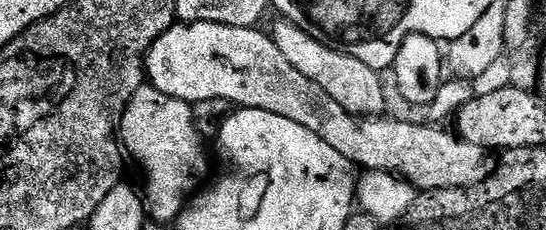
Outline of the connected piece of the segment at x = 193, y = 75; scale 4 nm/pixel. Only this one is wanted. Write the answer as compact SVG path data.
M175 22L146 52L146 78L149 86L191 105L200 101L223 99L239 108L264 109L268 113L276 113L276 117L288 117L288 121L296 121L296 125L312 129L320 141L328 141L328 145L332 145L332 149L336 149L336 153L343 155L355 168L385 171L388 175L399 176L422 193L473 187L475 183L481 183L487 178L487 152L483 148L459 139L457 134L450 132L449 135L438 127L425 127L422 123L401 123L398 119L386 119L387 117L359 117L348 113L333 97L328 97L328 93L324 93L316 81L308 81L300 69L294 68L284 58L284 53L276 49L273 38L267 32L265 35L258 30L262 29L257 26Z

